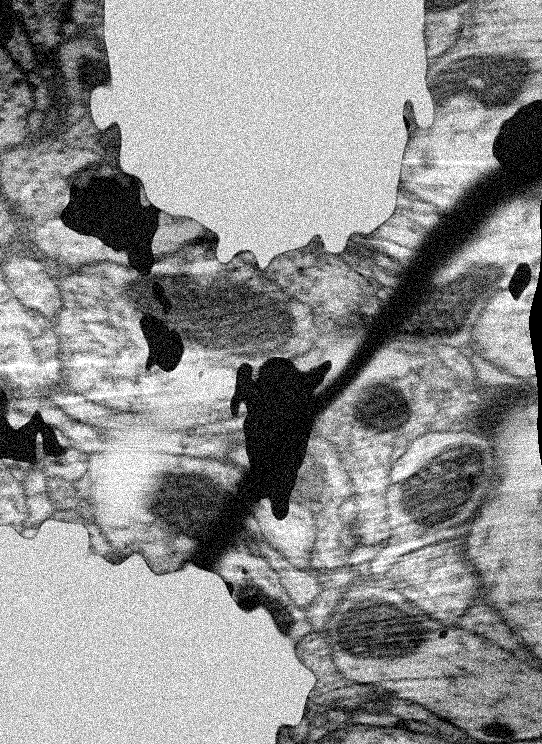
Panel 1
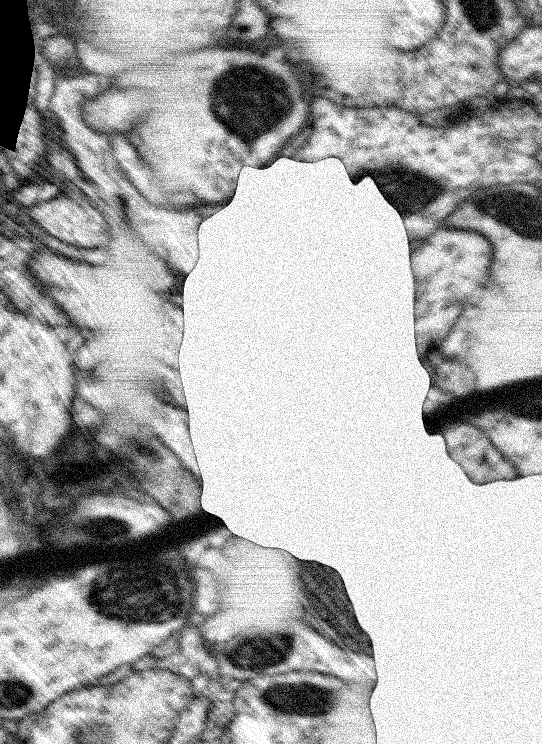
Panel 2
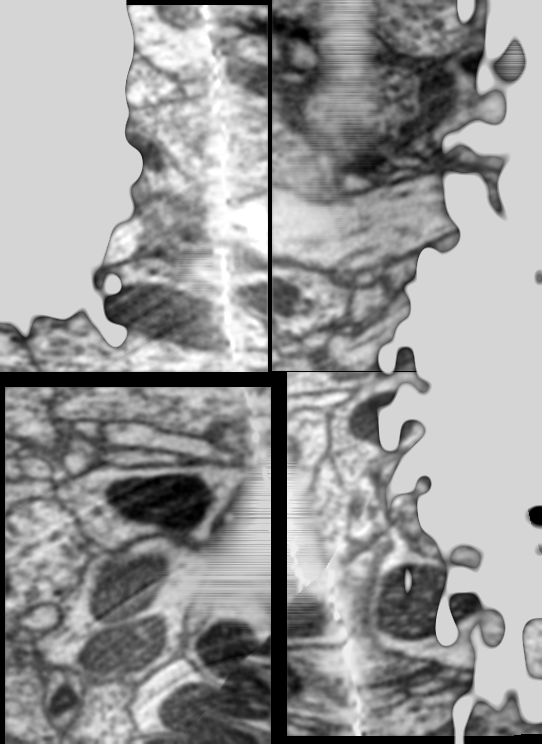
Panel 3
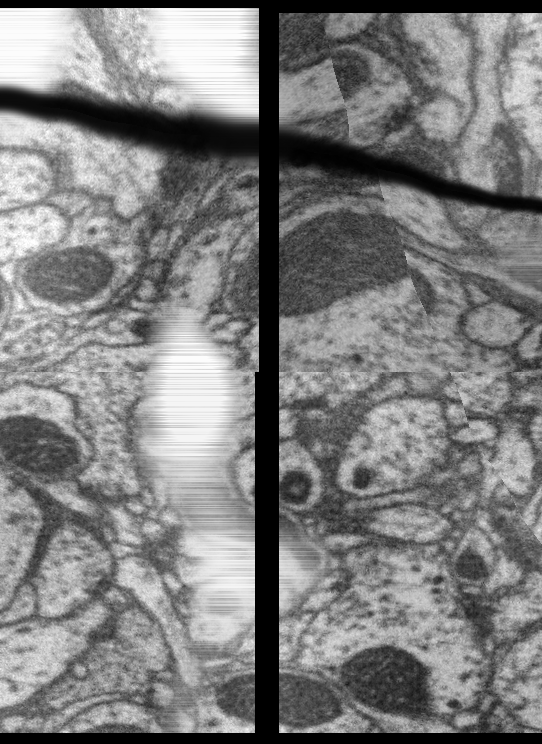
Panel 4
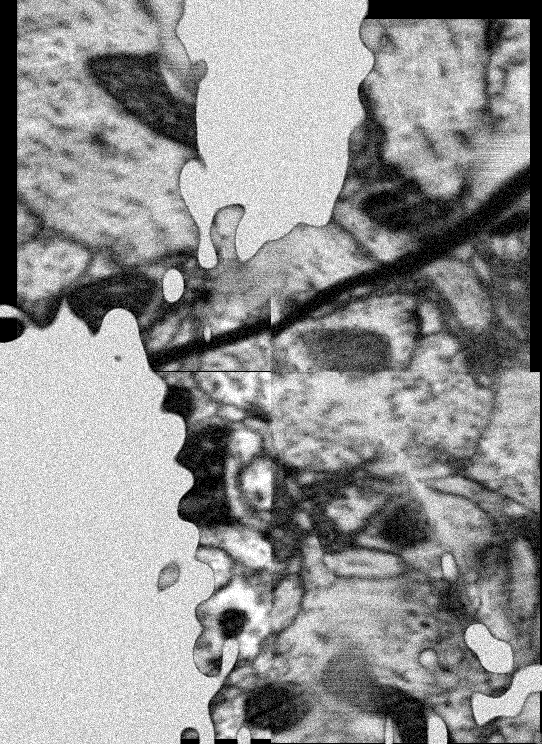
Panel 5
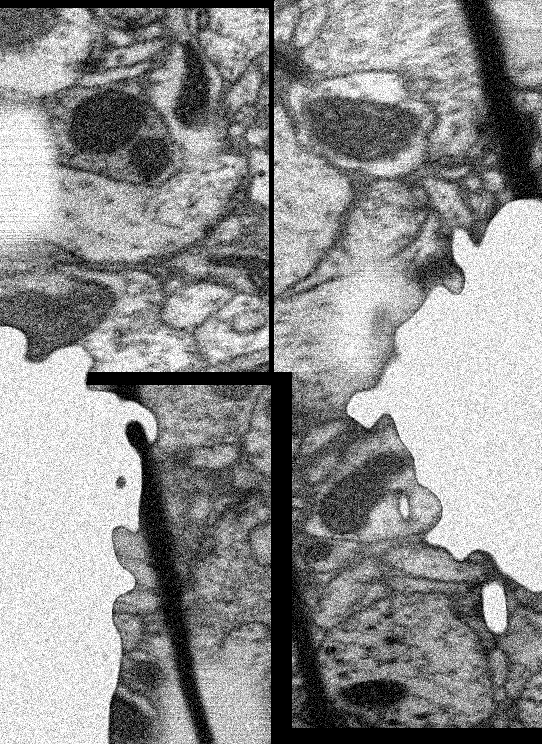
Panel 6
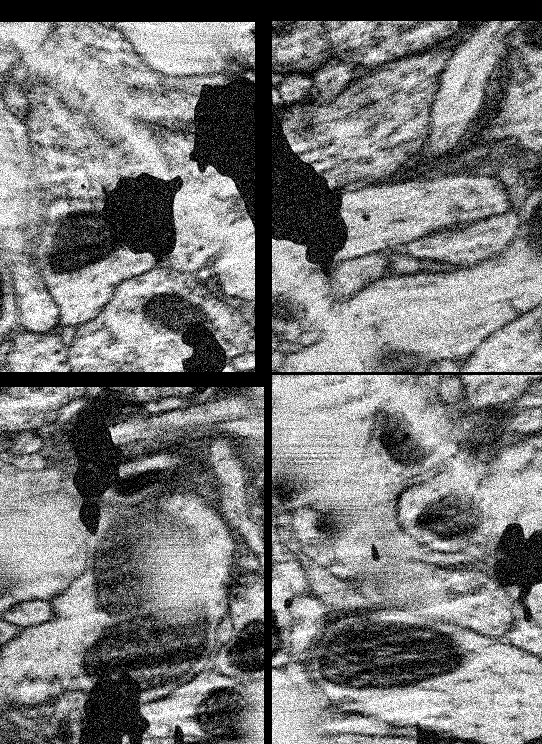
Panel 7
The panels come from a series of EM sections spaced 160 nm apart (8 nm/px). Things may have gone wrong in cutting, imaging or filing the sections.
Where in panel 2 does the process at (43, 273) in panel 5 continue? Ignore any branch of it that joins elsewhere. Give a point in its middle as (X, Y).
(72, 221)

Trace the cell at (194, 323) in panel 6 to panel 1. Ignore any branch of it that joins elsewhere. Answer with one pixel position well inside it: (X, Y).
(36, 290)

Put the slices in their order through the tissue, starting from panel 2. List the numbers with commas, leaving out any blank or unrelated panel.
2, 7, 3, 1, 6, 4, 5

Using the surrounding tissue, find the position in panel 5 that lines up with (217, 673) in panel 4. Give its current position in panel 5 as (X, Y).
(239, 683)

